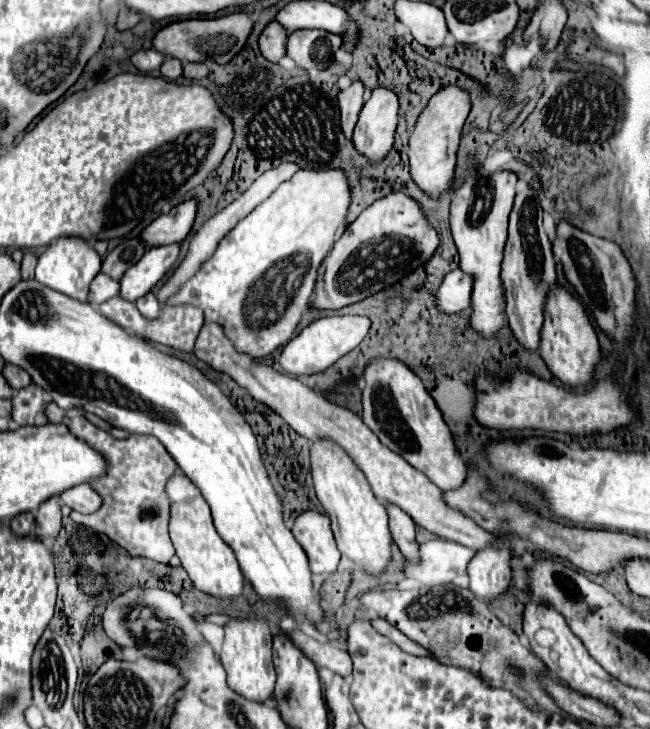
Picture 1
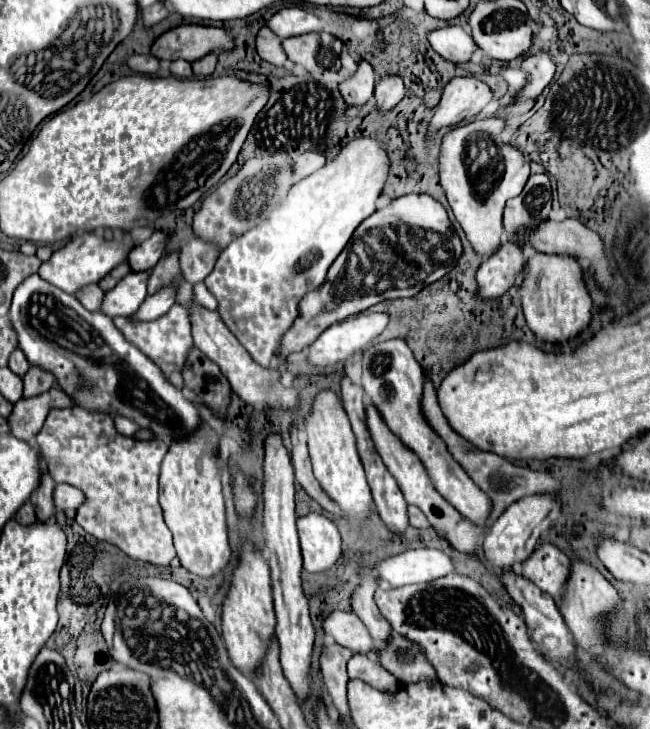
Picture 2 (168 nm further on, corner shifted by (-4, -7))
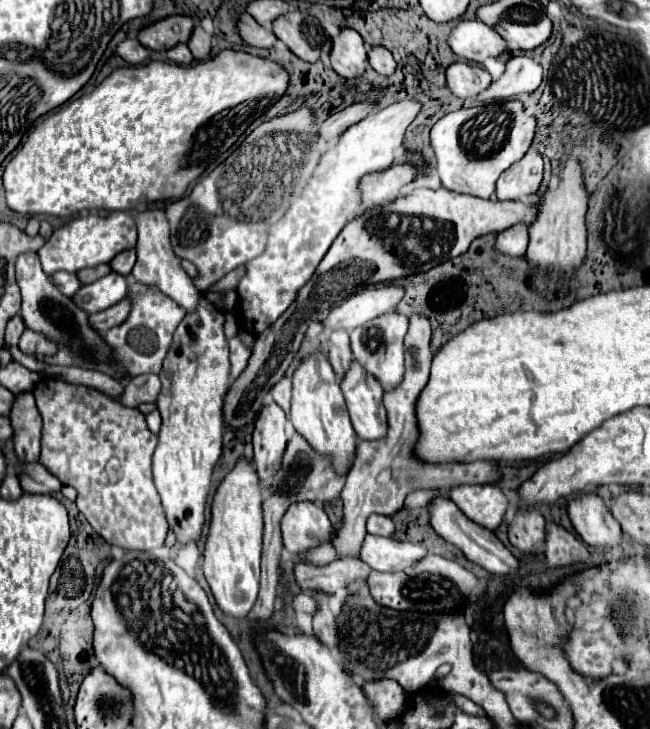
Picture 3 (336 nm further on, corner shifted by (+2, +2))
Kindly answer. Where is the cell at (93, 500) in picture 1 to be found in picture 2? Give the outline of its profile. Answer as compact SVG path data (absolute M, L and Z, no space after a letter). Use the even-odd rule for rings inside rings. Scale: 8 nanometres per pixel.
M58 484L54 490L54 500L56 500L58 510L66 510L66 508L78 510L84 504L84 494L82 490L76 490L68 484Z

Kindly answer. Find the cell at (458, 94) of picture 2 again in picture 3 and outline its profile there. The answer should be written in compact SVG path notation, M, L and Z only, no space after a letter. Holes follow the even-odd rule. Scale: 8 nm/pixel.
M452 63L446 69L446 87L460 99L476 97L490 83L492 83L492 75L478 65Z

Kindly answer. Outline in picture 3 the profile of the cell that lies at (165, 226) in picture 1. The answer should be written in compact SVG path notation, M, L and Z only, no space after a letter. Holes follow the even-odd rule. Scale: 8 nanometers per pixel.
M128 249L128 251L118 253L118 255L110 261L110 267L112 267L114 273L122 273L122 275L126 277L126 275L132 271L134 263L136 263L136 251L134 251L134 249Z

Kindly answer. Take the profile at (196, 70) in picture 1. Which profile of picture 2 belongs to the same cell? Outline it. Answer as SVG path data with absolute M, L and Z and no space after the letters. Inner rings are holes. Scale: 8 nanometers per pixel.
M208 54L208 56L200 58L198 62L194 62L192 70L194 70L196 78L208 78L214 74L214 66L216 66L216 54Z

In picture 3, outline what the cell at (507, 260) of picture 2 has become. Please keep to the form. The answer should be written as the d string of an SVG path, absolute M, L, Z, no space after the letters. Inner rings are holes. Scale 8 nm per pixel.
M516 225L498 233L496 247L500 253L510 257L520 257L528 247L528 225Z

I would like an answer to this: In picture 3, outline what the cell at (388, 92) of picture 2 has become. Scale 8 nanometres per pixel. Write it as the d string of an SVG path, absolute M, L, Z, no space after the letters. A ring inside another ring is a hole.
M372 47L368 53L368 61L372 69L376 69L382 75L392 75L396 69L396 61L386 47Z

